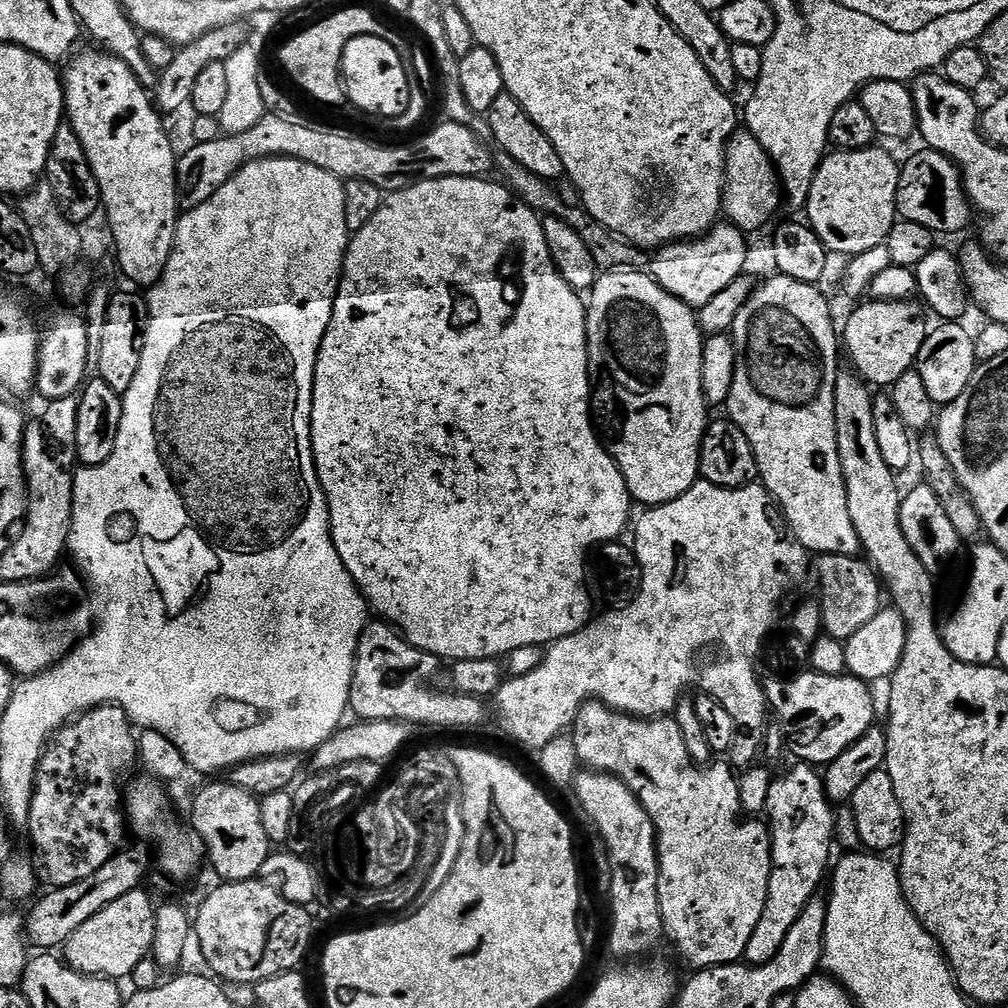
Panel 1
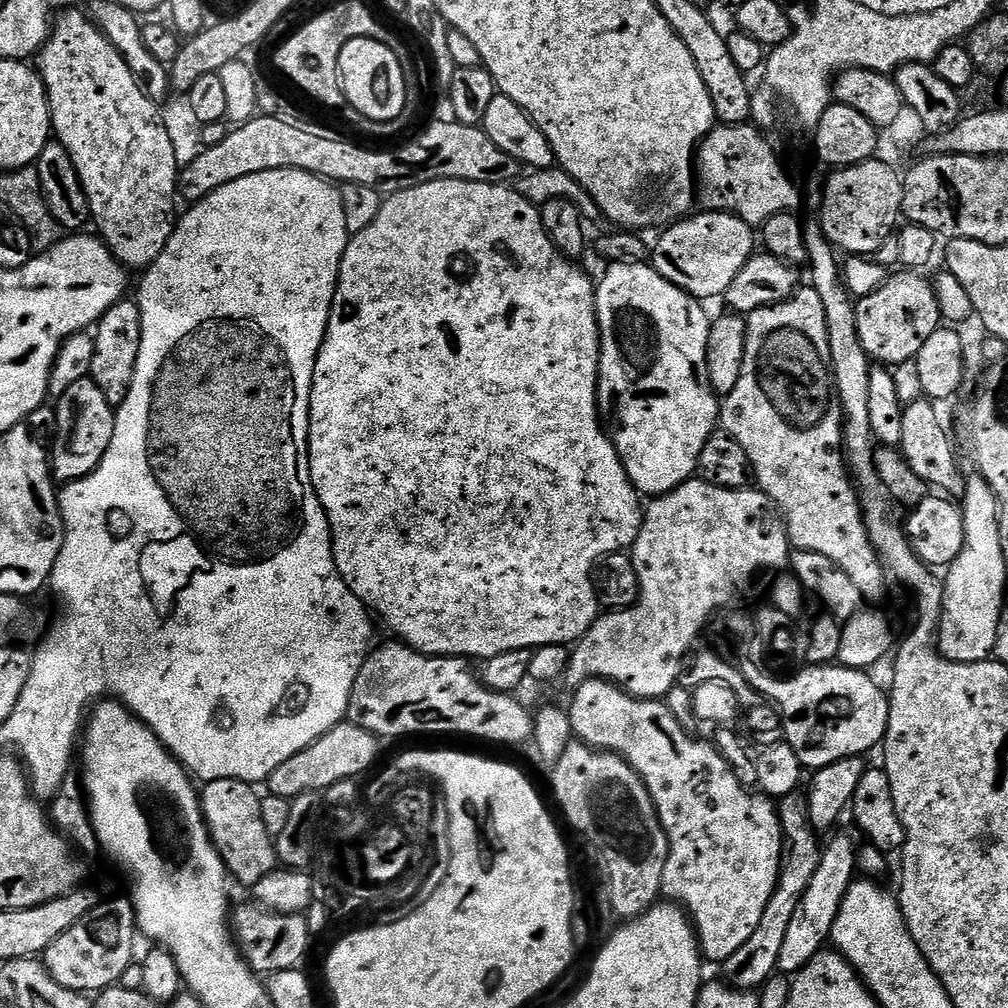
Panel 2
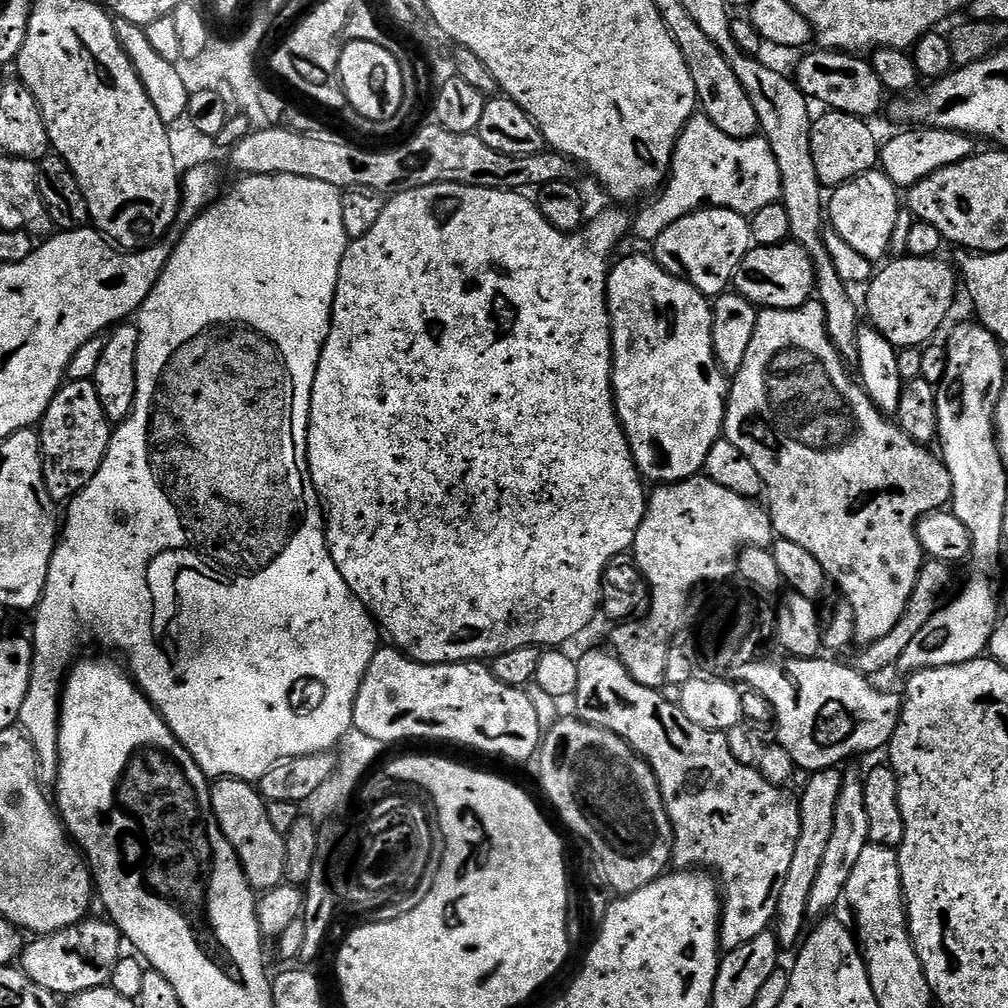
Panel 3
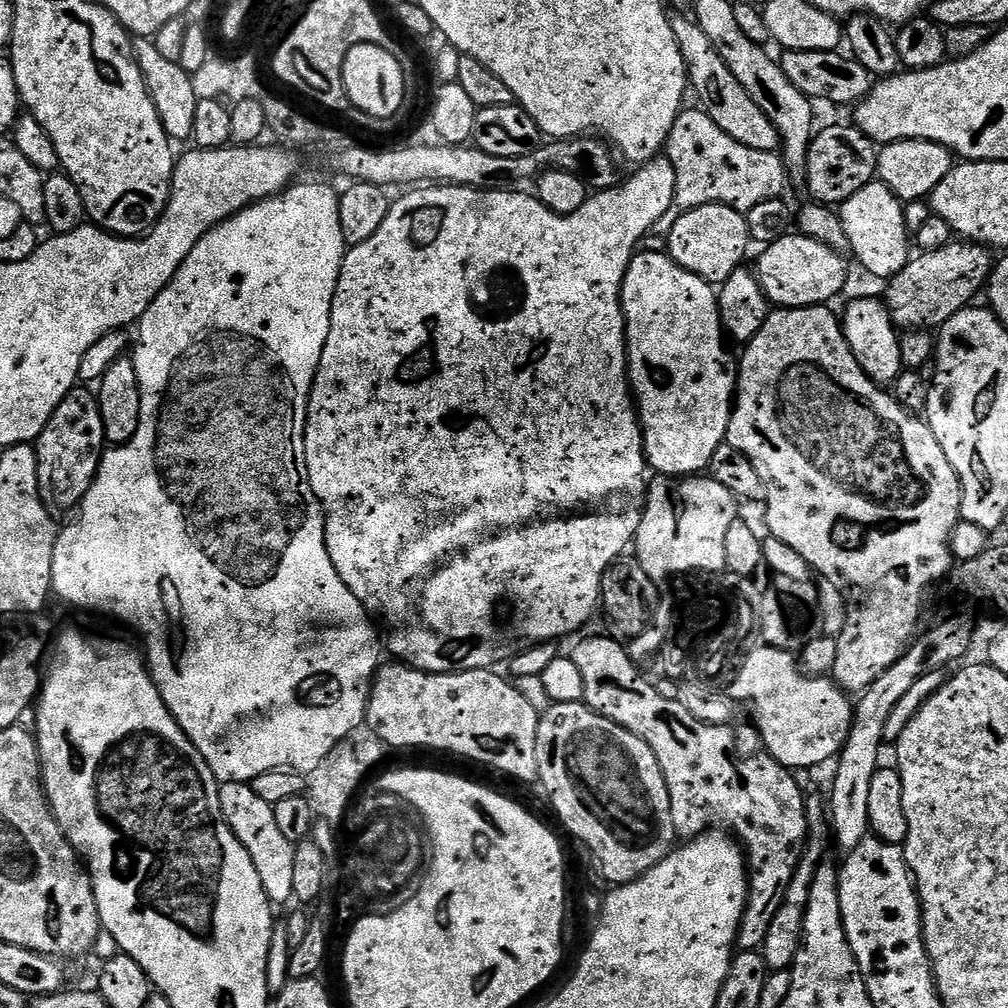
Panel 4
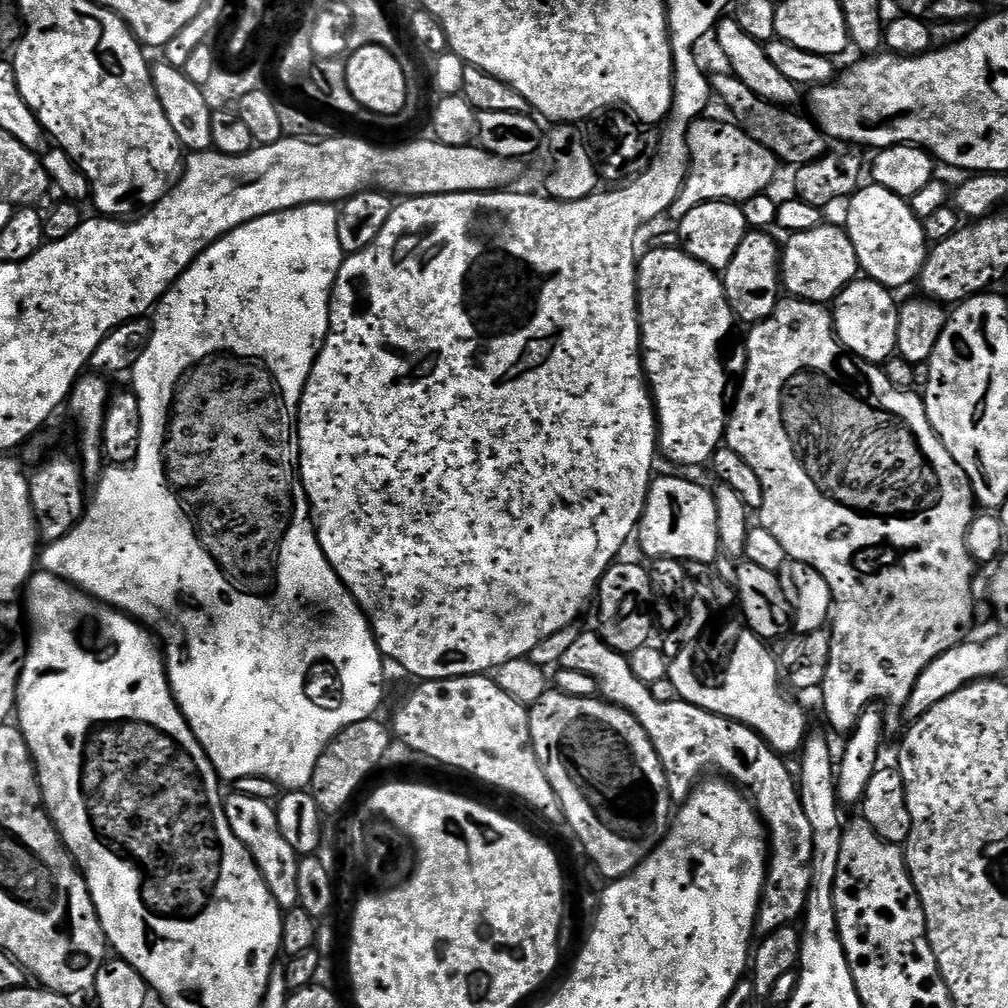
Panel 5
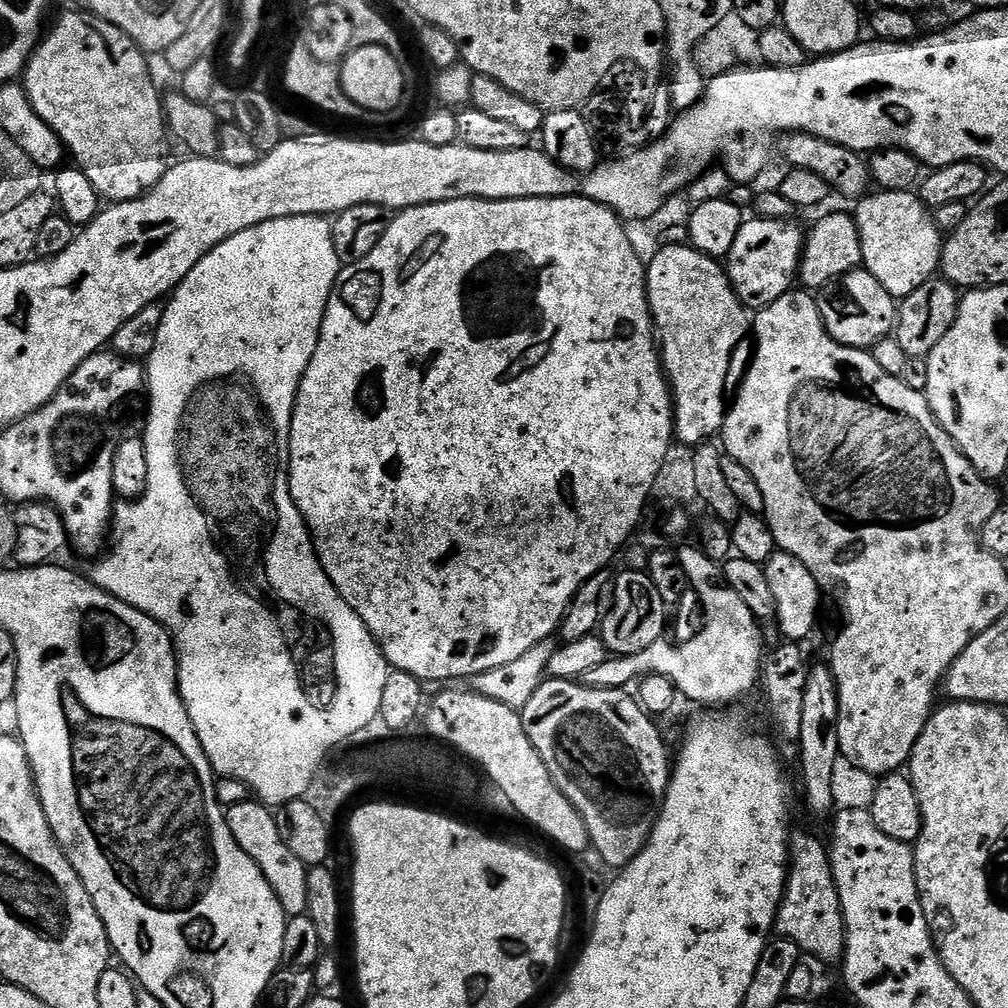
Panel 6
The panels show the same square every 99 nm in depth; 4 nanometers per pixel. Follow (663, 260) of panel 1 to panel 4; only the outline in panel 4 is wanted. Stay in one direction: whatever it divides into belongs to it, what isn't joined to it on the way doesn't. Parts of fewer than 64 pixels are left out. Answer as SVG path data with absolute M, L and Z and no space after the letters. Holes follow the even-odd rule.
M724 204L698 206L682 214L666 235L666 251L678 266L698 274L707 284L719 286L728 281L730 274L745 263L744 255L750 245L748 217L745 213Z

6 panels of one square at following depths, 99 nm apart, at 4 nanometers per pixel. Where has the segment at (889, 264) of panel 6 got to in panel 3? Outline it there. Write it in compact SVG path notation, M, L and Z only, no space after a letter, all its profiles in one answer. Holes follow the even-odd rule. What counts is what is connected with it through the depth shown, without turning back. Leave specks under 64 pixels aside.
M873 170L835 189L827 197L826 216L833 230L842 234L842 238L846 238L858 254L867 260L880 262L889 255L890 238L894 234L901 207L902 196L896 183L882 170Z

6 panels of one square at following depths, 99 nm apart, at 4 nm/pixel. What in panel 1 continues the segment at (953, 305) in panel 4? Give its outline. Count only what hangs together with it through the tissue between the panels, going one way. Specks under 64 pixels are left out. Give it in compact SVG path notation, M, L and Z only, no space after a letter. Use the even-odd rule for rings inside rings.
M919 299L911 300L873 300L856 308L848 316L844 328L842 324L842 348L852 359L851 367L857 376L869 386L880 390L887 389L902 374L917 367L919 351L926 342L930 331L926 308Z

